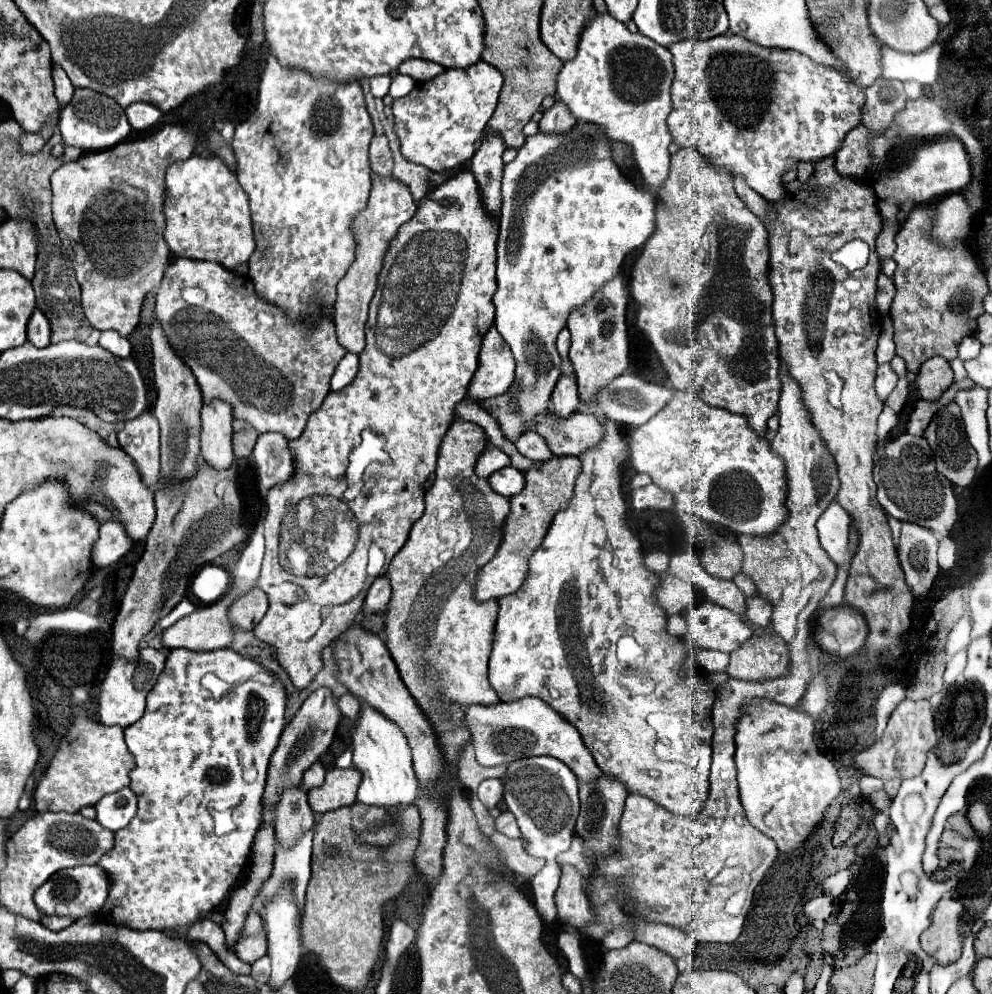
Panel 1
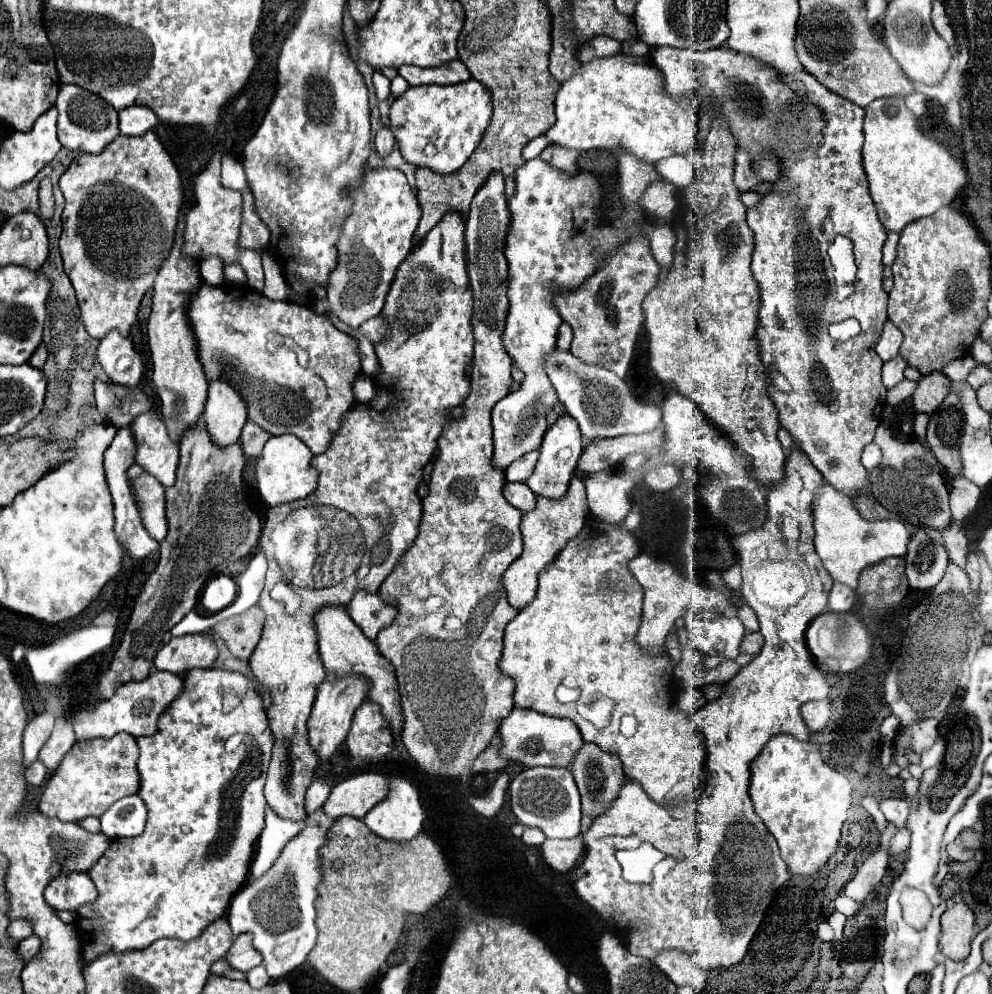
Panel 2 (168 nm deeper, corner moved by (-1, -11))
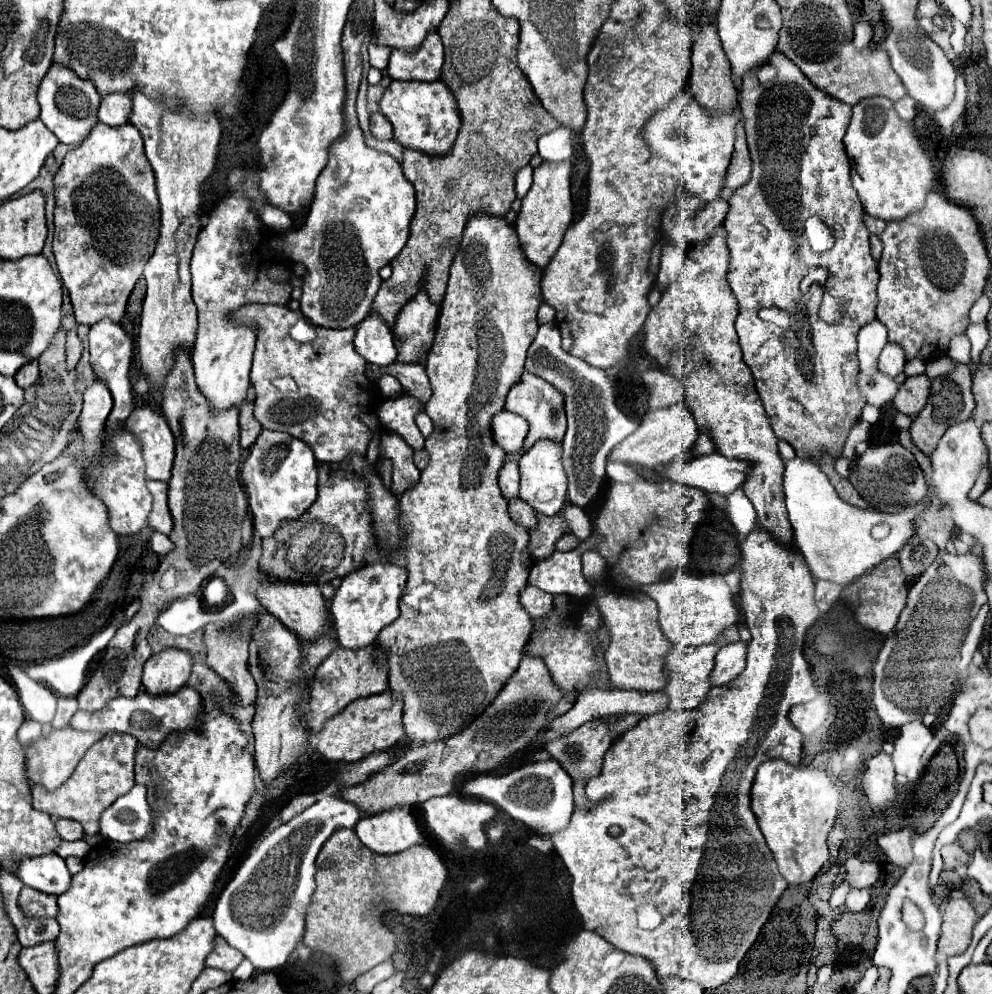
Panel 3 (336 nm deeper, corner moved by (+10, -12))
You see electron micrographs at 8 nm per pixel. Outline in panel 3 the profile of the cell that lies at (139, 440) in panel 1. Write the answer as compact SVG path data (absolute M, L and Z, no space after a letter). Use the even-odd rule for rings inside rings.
M136 408L124 422L142 448L146 478L168 482L174 460L174 436L162 414L150 408Z

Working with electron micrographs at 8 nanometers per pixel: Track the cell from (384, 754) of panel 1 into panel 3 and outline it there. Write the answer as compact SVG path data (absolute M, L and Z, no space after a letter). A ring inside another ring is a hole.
M392 808L388 812L366 816L354 830L358 838L378 854L396 854L422 842L416 820L404 808Z

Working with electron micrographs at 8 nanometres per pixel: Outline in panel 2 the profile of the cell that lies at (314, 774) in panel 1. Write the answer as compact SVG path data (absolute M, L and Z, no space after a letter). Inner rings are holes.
M313 781L311 787L307 789L307 795L305 795L305 811L311 815L313 811L321 809L323 803L327 801L329 797L329 785L323 783L323 781Z

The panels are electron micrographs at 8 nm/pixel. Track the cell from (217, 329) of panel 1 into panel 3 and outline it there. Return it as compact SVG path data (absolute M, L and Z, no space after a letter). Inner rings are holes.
M244 304L236 312L230 312L230 318L238 324L244 326L254 326L256 328L256 350L254 350L254 362L252 362L252 372L250 372L250 384L256 392L254 400L254 416L266 430L280 430L288 432L290 436L296 436L304 440L318 462L342 462L350 452L366 452L366 446L372 438L372 432L358 420L362 412L370 412L372 406L372 394L376 390L376 382L368 380L364 374L366 360L354 350L352 338L354 338L354 328L348 330L330 330L330 328L314 328L316 338L310 342L296 342L290 336L290 326L296 324L296 320L304 318L302 312L288 310L286 306L276 306L276 304ZM290 376L296 384L296 392L280 392L274 386L276 378Z

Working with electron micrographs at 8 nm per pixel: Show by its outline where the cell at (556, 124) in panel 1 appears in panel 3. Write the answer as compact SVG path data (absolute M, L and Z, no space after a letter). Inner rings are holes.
M564 160L562 164L542 162L534 168L534 182L528 194L522 200L522 208L516 216L514 228L520 238L520 246L530 262L544 268L548 260L554 256L560 246L566 228L572 222L572 196L570 196L570 180L572 180L572 162Z

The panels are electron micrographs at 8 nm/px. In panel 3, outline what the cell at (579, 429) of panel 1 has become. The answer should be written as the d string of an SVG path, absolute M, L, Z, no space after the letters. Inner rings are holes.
M682 400L672 408L648 410L644 414L638 430L634 434L630 434L628 438L624 438L612 450L612 456L608 456L608 460L618 460L618 462L642 466L642 468L660 468L660 466L666 466L666 464L678 460L684 452L688 452L694 446L696 438L698 438L698 426L696 426L688 406Z

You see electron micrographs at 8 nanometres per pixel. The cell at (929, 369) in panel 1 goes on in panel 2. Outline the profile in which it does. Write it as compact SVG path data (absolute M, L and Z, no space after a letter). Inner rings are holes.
M935 371L921 377L911 399L917 411L931 415L943 403L949 391L951 391L951 381L941 371Z

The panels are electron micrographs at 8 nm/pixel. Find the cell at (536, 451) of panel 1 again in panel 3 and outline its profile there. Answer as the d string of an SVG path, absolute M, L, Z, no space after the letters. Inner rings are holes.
M506 458L500 472L498 472L498 482L502 488L504 498L516 498L518 496L518 482L520 482L520 472L518 472L518 462L512 458Z

